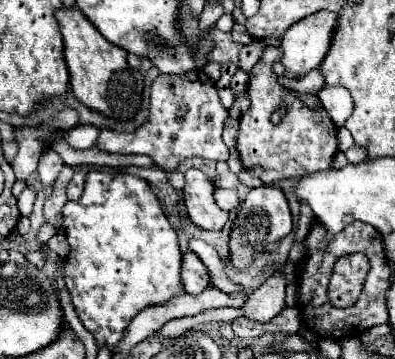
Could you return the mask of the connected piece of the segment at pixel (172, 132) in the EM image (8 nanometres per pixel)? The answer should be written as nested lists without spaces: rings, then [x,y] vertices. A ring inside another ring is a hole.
[[[199,70],[187,72],[183,76],[159,74],[151,86],[151,106],[149,118],[135,132],[115,132],[101,128],[95,146],[105,152],[119,154],[147,154],[153,162],[165,170],[175,170],[183,158],[209,158],[209,160],[227,160],[229,148],[221,140],[223,124],[227,120],[227,110],[217,98],[215,82],[209,80]],[[185,106],[187,112],[179,118],[179,108]]]

